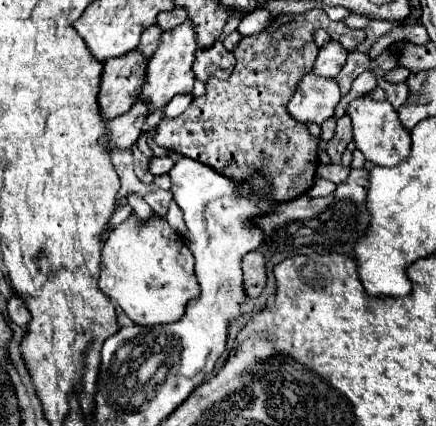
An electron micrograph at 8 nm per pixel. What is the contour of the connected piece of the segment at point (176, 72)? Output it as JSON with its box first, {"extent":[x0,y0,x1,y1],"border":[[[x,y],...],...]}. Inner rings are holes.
{"extent":[139,21,195,113],"border":[[[185,21],[183,25],[177,25],[171,31],[165,31],[159,39],[159,47],[155,49],[155,53],[151,55],[149,63],[147,63],[147,75],[139,99],[149,107],[149,113],[153,113],[155,109],[165,107],[175,95],[183,95],[189,93],[195,77],[191,73],[191,65],[195,59],[195,41],[193,41],[193,25],[189,21]]]}

